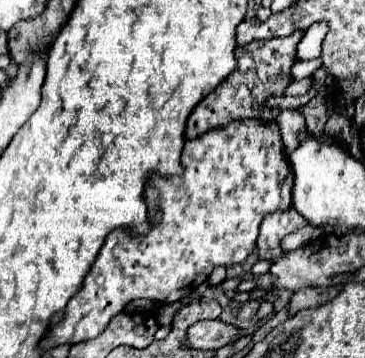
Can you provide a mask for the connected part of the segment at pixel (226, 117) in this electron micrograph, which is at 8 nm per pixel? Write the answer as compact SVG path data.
M302 32L290 34L284 38L272 40L256 40L246 46L236 48L236 70L216 88L212 90L204 102L200 102L192 116L188 118L186 138L196 138L216 126L226 126L238 118L258 118L258 120L274 120L278 116L278 108L266 108L266 100L272 96L282 96L284 88L290 84L290 68L296 62L296 44L300 42Z

